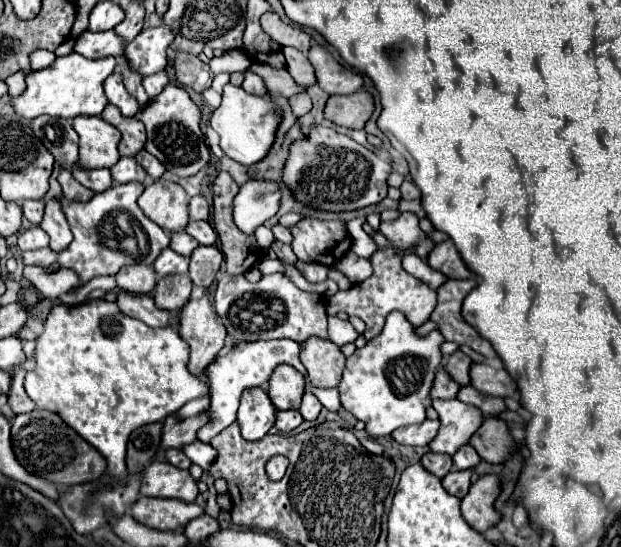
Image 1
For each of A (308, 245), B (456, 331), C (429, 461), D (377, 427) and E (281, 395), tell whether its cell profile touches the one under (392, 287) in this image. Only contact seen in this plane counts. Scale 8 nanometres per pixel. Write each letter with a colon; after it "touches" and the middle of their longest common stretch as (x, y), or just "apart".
A: apart
B: touches (435, 305)
C: apart
D: touches (385, 321)
E: apart

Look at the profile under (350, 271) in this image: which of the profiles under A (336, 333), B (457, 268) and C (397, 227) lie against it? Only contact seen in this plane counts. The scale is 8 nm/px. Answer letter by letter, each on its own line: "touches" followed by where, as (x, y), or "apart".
A: apart
B: apart
C: apart

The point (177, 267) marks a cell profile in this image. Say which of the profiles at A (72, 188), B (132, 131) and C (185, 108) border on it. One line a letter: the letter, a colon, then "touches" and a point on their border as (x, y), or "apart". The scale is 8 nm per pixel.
A: apart
B: apart
C: apart

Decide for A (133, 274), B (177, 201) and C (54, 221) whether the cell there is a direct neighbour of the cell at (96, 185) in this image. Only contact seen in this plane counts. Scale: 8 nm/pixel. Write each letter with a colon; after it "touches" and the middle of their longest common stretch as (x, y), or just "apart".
A: apart
B: apart
C: apart

